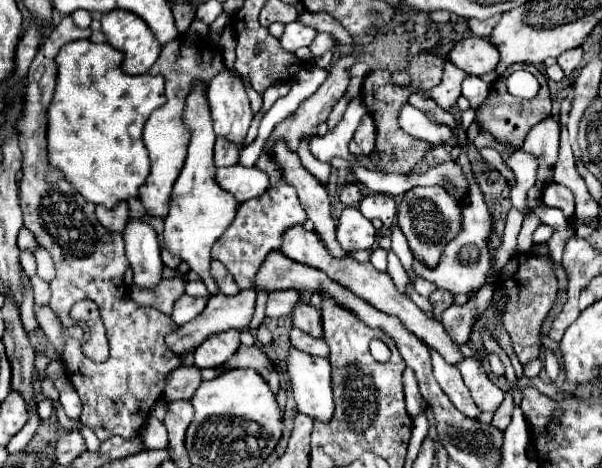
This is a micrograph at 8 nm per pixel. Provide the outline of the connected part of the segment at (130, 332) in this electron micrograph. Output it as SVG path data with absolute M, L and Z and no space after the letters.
M63 17L63 21L49 33L49 37L45 39L45 43L41 45L37 57L33 59L29 73L27 73L27 91L25 91L25 105L23 105L23 115L21 121L17 123L17 131L19 131L19 143L21 143L21 151L23 151L23 179L19 181L19 205L25 217L25 227L31 229L31 233L35 235L37 243L43 245L55 263L57 275L51 281L51 299L50 307L57 314L63 326L68 328L76 322L72 320L69 314L69 309L81 301L81 299L91 299L97 303L97 307L101 309L101 317L107 329L107 339L109 339L109 359L103 363L95 363L91 359L87 359L83 355L81 349L68 348L68 342L63 351L63 362L67 369L67 377L73 383L73 387L77 389L81 403L83 403L83 413L81 413L81 423L87 425L101 441L113 437L113 435L121 435L127 441L133 441L137 437L141 437L141 431L149 419L149 411L153 407L153 403L157 399L161 399L163 395L163 381L165 375L173 369L177 369L181 365L181 357L173 355L173 351L169 351L165 347L165 335L175 331L177 325L173 323L173 319L153 307L139 307L137 303L133 303L127 295L127 285L123 283L123 273L125 269L129 269L129 261L125 257L125 247L123 247L123 237L119 233L111 233L107 231L97 219L95 219L95 205L85 201L83 195L79 195L63 177L63 173L59 173L57 169L53 169L47 163L47 149L45 149L45 129L47 129L47 107L49 101L53 97L53 89L55 89L55 75L57 75L57 65L55 65L55 55L59 53L59 49L69 43L69 41L77 41L77 39L89 39L91 29L79 29L73 25L71 17Z

